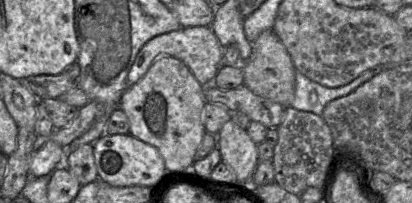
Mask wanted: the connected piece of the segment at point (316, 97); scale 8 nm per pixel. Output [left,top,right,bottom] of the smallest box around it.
[290,69,376,115]

